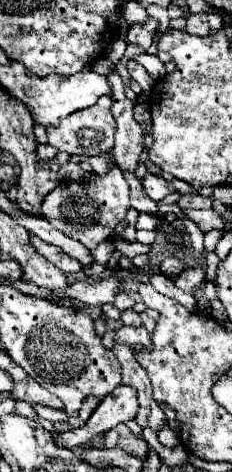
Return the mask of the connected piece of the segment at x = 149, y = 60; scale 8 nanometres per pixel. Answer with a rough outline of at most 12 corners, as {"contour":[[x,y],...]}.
{"contour":[[141,53],[131,59],[141,63],[153,79],[165,75],[157,55]]}

